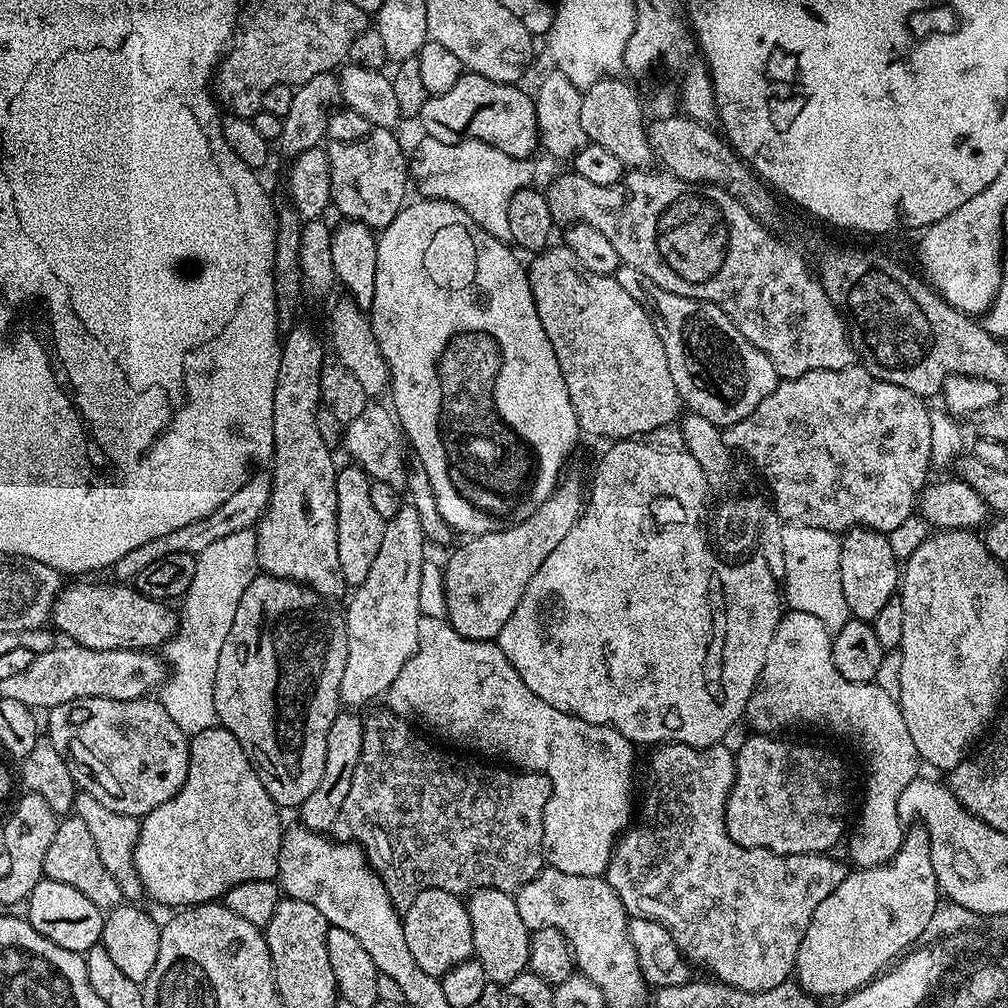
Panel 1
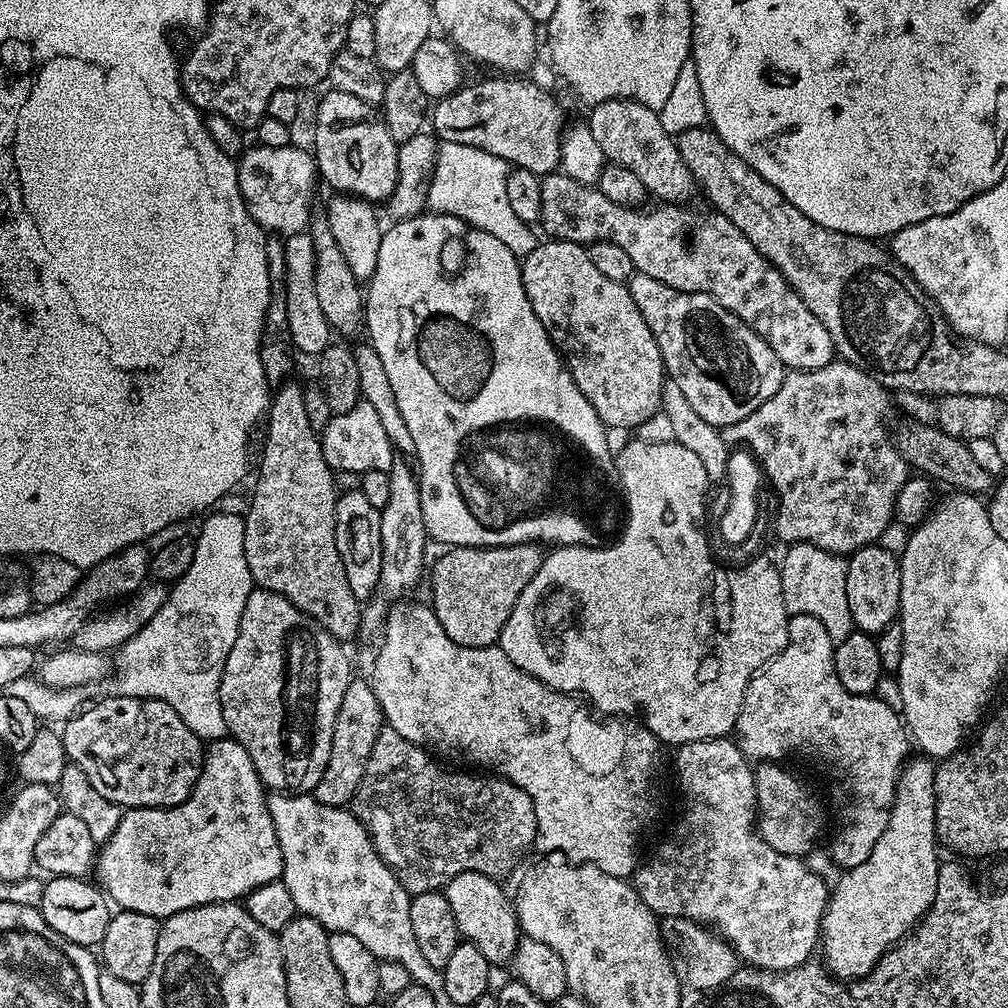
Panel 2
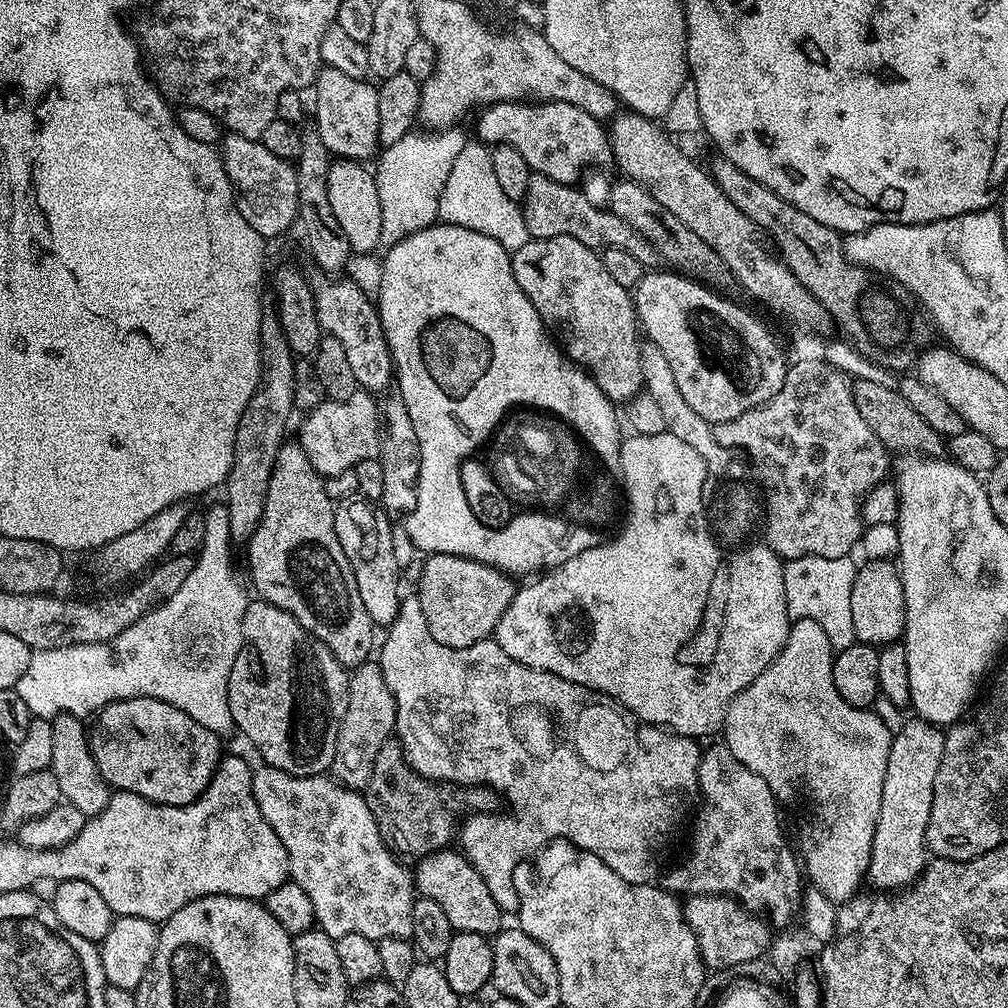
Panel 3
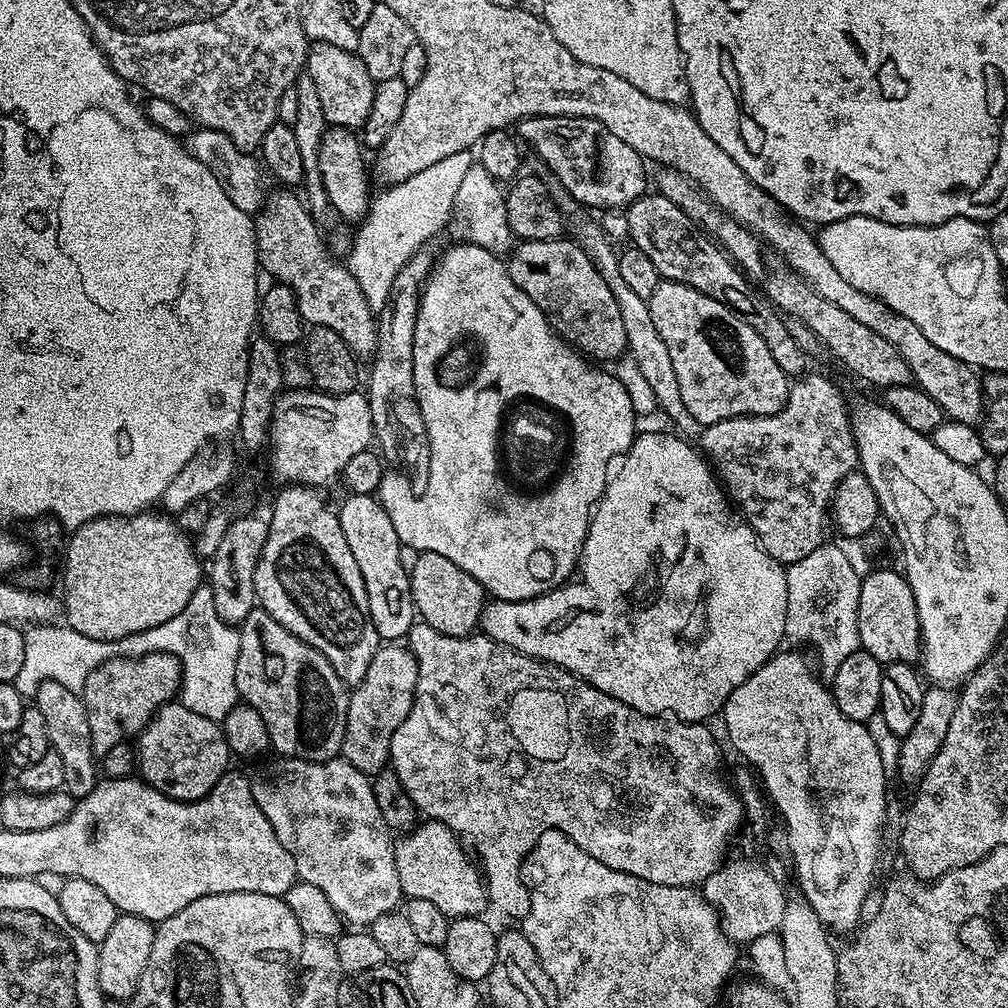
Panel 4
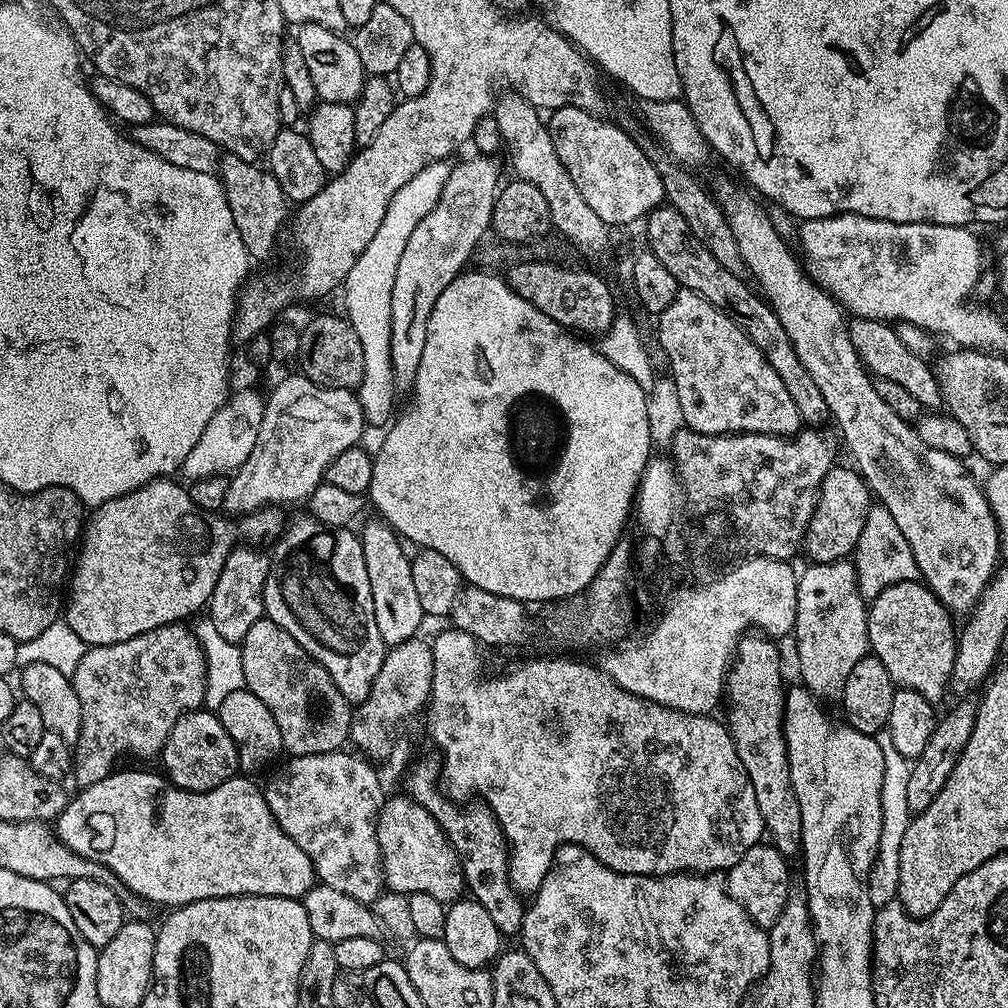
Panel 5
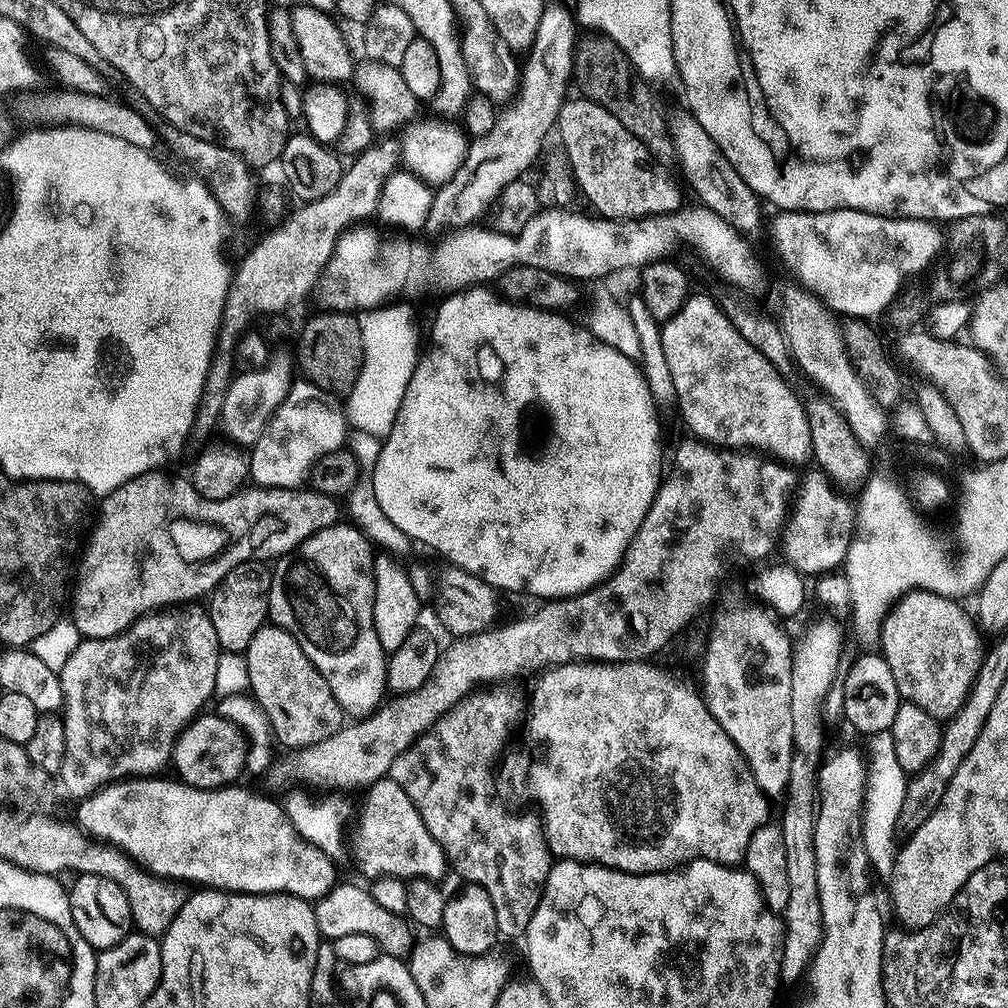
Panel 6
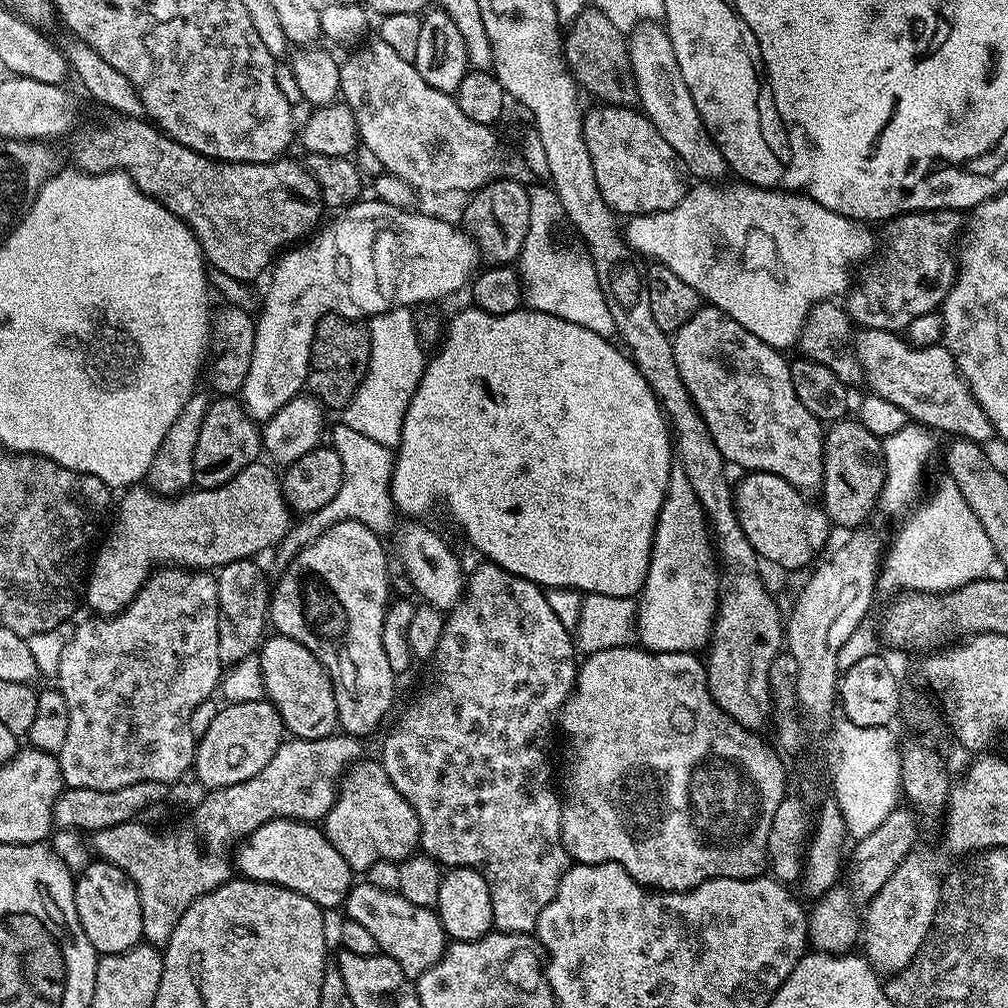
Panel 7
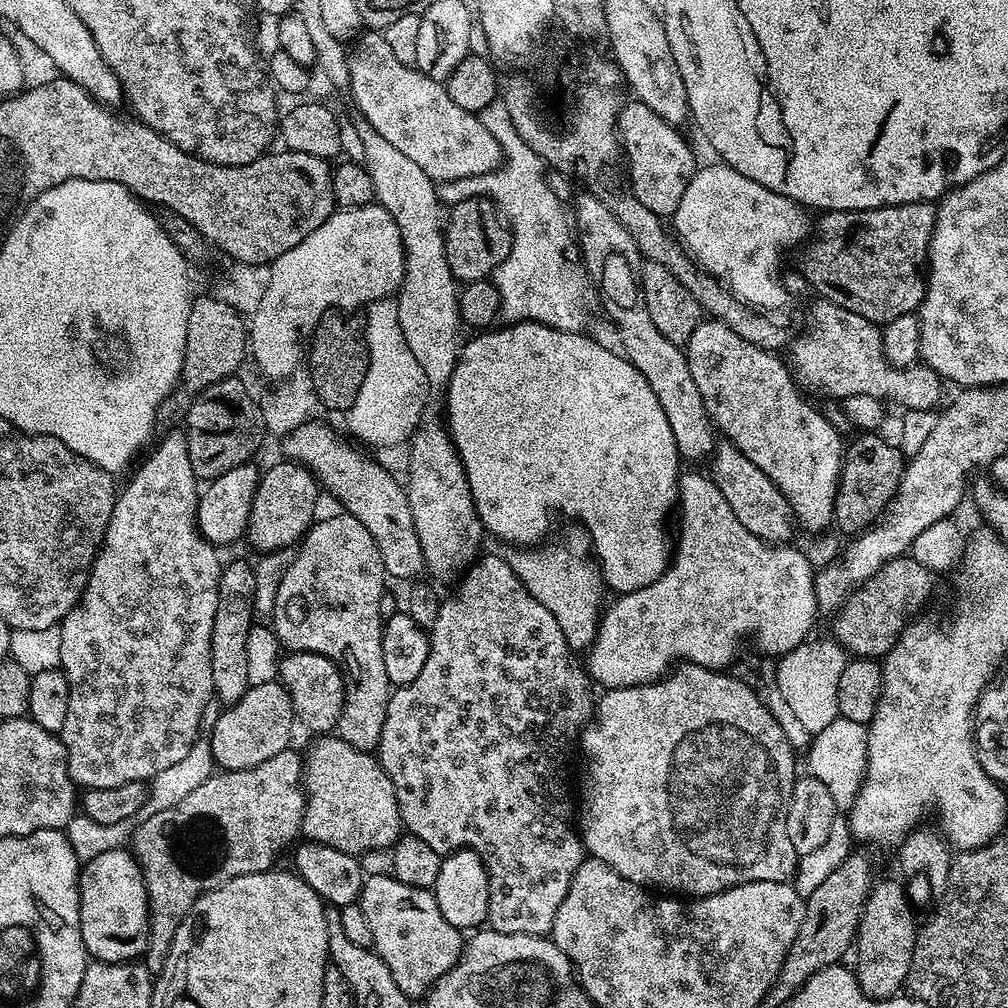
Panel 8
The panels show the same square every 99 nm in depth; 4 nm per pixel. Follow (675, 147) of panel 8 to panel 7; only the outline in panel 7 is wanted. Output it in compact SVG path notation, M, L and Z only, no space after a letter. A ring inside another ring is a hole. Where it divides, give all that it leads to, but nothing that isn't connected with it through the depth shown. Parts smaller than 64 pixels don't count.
M596 106L593 112L585 111L584 141L586 150L590 150L598 190L613 212L621 217L668 212L688 193L690 177L682 158L678 158L674 146L654 130L654 122L650 122L643 111L611 106Z

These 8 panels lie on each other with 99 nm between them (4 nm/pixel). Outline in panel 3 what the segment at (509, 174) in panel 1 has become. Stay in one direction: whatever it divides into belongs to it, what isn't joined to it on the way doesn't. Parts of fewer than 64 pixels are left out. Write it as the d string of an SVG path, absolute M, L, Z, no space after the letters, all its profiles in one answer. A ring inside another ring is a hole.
M465 143L458 158L454 158L454 166L450 166L450 178L446 178L438 202L438 217L443 223L486 234L486 238L494 238L494 242L514 253L526 246L530 239L524 209L517 201L506 198L494 174L491 156L491 151L483 143Z

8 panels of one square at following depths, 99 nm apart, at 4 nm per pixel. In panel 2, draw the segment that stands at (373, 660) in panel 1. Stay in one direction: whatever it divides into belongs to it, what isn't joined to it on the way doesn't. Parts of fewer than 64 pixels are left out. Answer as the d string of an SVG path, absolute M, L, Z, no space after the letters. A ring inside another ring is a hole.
M396 458L393 459L392 468L388 471L390 478L390 498L386 506L380 509L380 529L382 530L382 570L380 571L379 595L384 595L388 601L373 598L367 601L366 607L362 612L362 624L365 629L379 629L384 624L388 611L389 602L395 601L403 592L408 592L420 580L420 575L425 575L426 564L424 568L424 540L429 539L428 531L424 528L424 519L422 518L422 502L420 501L420 481L413 465L408 461Z

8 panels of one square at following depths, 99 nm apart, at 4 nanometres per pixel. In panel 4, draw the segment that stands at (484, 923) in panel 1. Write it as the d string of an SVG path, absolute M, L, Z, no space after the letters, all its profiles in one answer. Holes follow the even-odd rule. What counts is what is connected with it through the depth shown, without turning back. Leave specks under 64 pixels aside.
M425 819L401 836L404 837L397 839L394 844L396 869L400 891L408 900L426 898L426 902L434 902L434 906L438 906L438 910L450 918L480 916L483 908L489 907L483 875L456 833L451 832L442 822Z

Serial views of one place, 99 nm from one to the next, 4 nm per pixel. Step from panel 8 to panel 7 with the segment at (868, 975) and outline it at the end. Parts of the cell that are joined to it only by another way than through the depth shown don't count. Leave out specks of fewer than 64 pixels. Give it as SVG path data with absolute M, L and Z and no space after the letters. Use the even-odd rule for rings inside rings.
M917 847L886 878L886 886L867 901L868 908L866 904L862 912L862 955L881 977L891 978L908 968L918 954L940 908L947 868L946 853Z

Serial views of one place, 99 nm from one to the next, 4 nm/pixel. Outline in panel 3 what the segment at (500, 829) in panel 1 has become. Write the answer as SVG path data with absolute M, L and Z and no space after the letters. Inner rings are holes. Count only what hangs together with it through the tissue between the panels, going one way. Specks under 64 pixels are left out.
M396 738L388 739L382 750L378 750L378 758L374 758L374 774L370 774L364 797L388 847L401 857L413 858L443 852L451 845L448 844L451 840L453 843L458 832L458 819L452 812L492 814L497 811L498 801L498 793L493 788L453 786L426 779L408 765L404 745Z

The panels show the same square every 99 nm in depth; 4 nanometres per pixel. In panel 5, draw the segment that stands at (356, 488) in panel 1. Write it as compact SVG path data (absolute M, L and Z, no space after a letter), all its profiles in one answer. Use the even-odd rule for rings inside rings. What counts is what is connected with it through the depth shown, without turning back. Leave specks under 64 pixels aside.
M383 519L368 520L364 529L359 529L358 535L362 546L362 558L366 558L366 574L370 574L370 594L374 598L374 622L378 622L378 634L382 634L385 645L401 644L413 639L420 628L420 623L426 620L422 610L422 602L418 602L418 593L414 591L414 574L412 561L402 554L399 546L401 537L394 531L391 524L385 524Z

